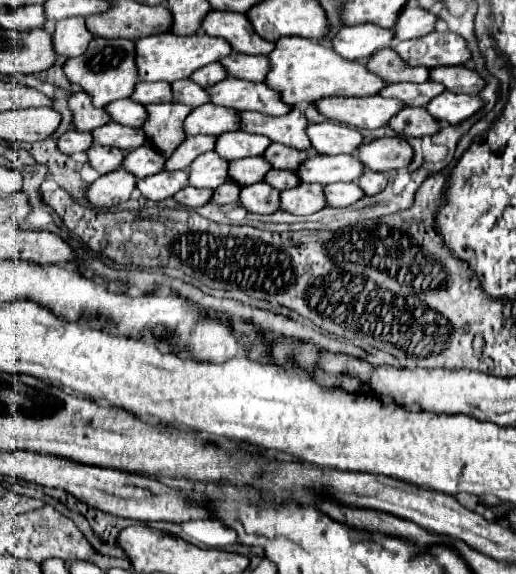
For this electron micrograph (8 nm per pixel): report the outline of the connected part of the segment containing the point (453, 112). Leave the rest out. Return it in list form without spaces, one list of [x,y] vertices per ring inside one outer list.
[[[443,91],[435,99],[427,103],[427,113],[435,117],[435,121],[447,121],[451,125],[469,119],[483,107],[483,101],[477,95],[455,95],[451,91]]]

